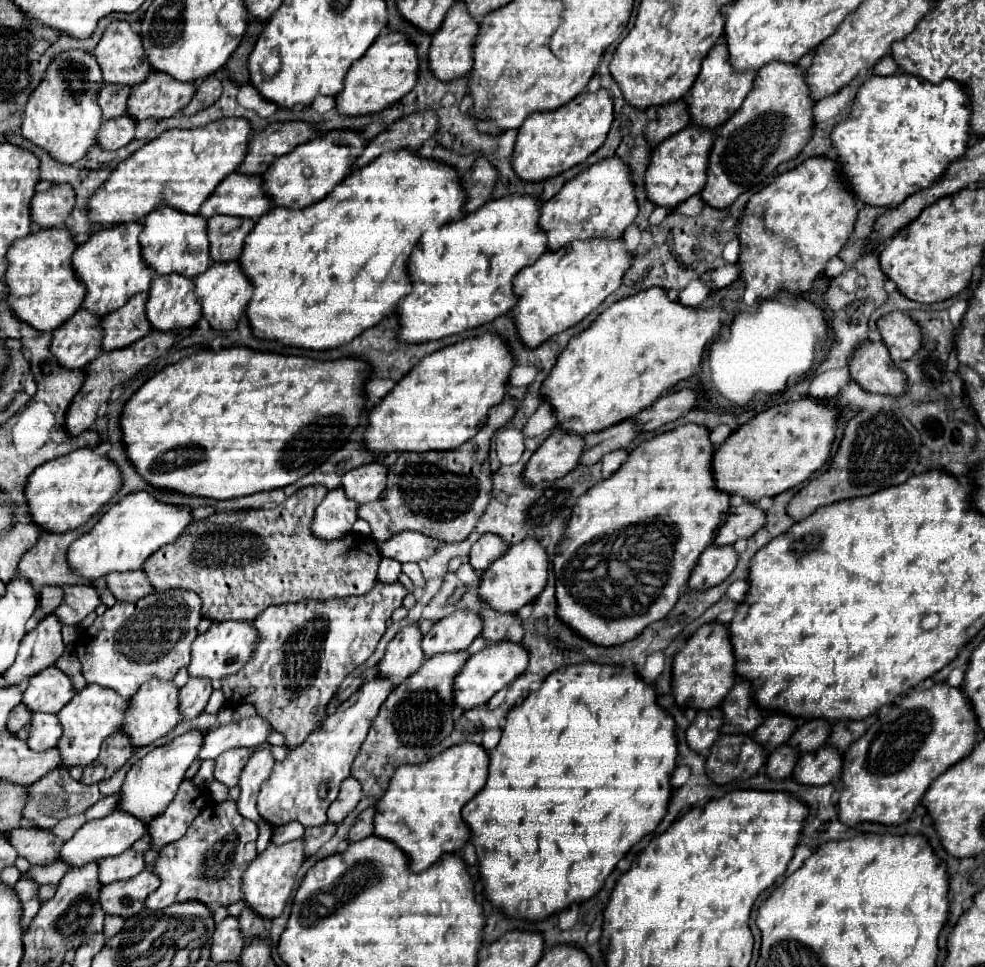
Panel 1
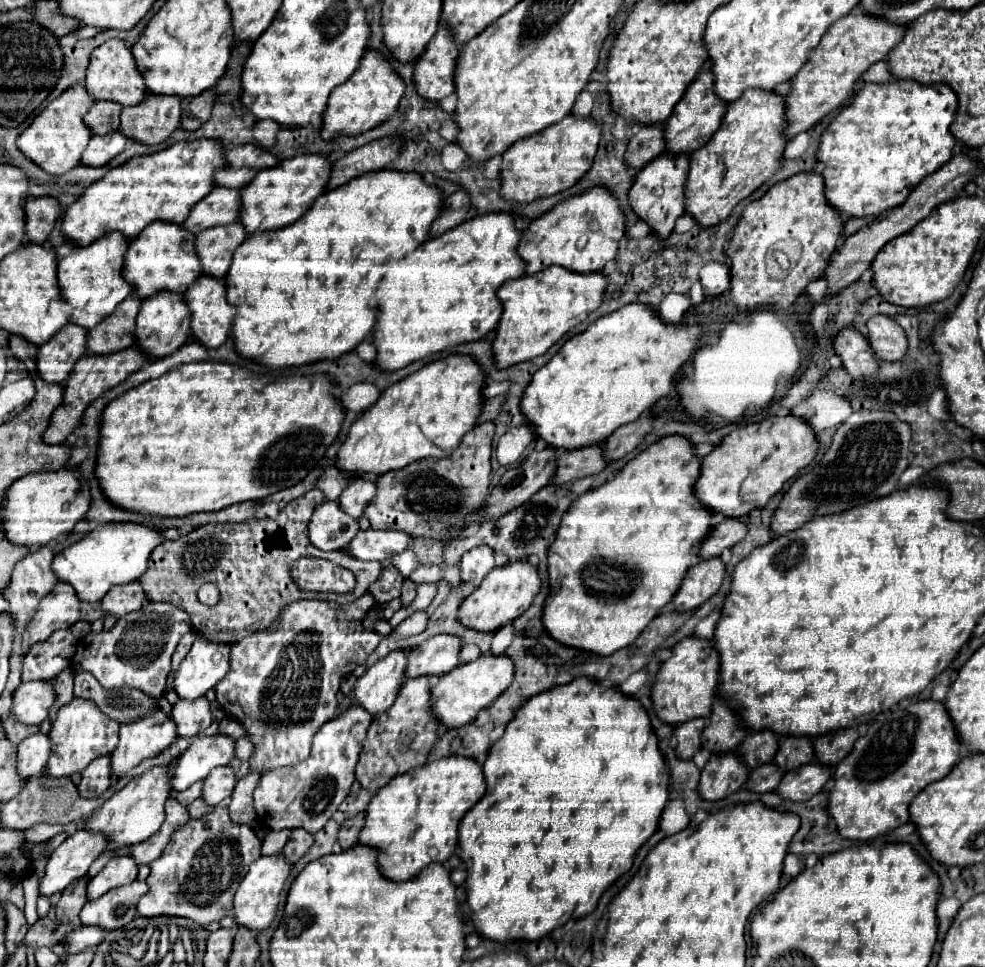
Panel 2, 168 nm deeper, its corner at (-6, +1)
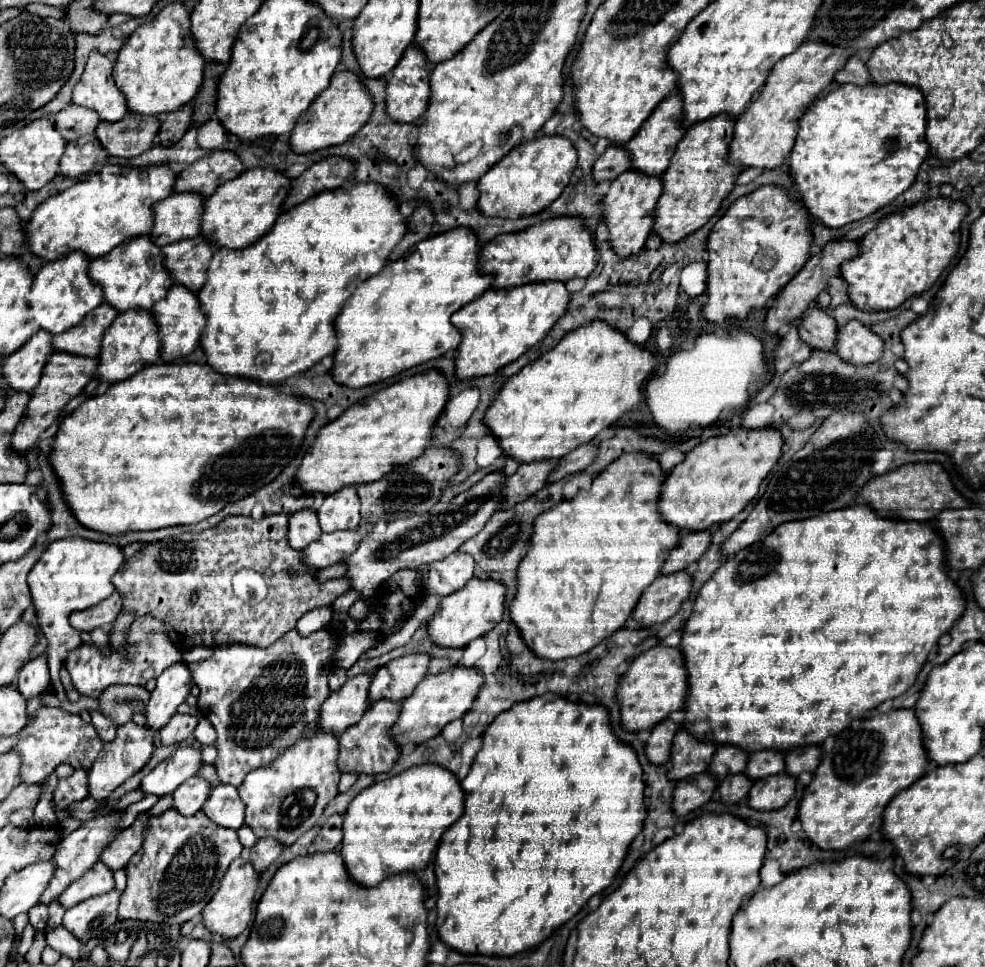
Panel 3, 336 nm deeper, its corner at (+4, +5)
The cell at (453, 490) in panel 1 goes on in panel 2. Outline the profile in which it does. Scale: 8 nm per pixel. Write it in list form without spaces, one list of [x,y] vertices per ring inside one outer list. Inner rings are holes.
[[[494,421],[478,423],[464,435],[454,455],[446,459],[420,459],[402,469],[378,477],[376,499],[364,509],[372,529],[398,529],[412,537],[434,537],[448,541],[450,529],[464,527],[464,519],[482,509],[490,493],[490,453],[494,439]]]

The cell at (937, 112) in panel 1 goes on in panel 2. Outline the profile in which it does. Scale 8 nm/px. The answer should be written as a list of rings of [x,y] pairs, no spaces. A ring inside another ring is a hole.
[[[888,81],[888,83],[864,83],[852,103],[848,103],[828,125],[820,137],[818,161],[826,165],[822,171],[826,181],[826,197],[832,207],[848,217],[880,215],[882,211],[900,207],[910,191],[928,175],[938,171],[952,159],[956,137],[950,125],[956,119],[958,99],[944,83],[922,85],[916,81]]]

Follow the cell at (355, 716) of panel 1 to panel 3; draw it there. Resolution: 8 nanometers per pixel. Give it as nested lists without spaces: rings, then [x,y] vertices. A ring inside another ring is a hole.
[[[318,731],[312,739],[300,739],[298,743],[294,743],[294,747],[284,751],[268,767],[258,767],[250,771],[250,775],[246,775],[244,783],[238,787],[240,799],[246,805],[244,825],[248,825],[256,837],[272,837],[282,845],[296,843],[300,835],[304,835],[318,823],[324,807],[338,795],[340,771],[336,767],[336,759],[338,759],[338,737],[332,733]]]

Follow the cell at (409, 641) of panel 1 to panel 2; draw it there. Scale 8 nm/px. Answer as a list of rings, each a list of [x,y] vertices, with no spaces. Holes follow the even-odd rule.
[[[396,649],[372,665],[354,685],[354,703],[378,715],[394,703],[408,667],[408,651]]]

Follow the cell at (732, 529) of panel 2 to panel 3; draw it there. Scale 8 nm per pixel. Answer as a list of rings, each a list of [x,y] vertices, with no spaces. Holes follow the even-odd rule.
[[[684,531],[678,539],[678,547],[670,551],[670,557],[666,559],[664,567],[662,567],[662,575],[670,575],[670,573],[676,573],[676,571],[682,571],[686,569],[690,563],[698,561],[704,551],[708,549],[710,545],[710,531],[698,531],[698,533],[690,533],[690,531]]]

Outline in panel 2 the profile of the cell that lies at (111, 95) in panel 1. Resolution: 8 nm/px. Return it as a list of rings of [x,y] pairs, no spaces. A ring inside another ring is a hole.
[[[96,101],[86,115],[86,123],[90,123],[94,135],[116,131],[120,127],[120,111],[122,105],[116,101]]]

